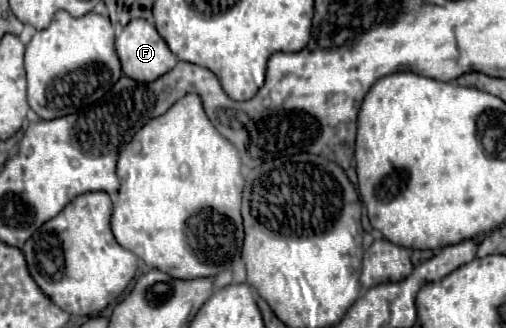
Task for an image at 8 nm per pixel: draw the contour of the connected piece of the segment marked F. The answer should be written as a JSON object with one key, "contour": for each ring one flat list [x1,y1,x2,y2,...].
{"contour":[[132,20,122,30,122,34,116,38,116,52,122,62,122,72,136,82,154,82,158,76,164,76,166,72,170,72,178,62,178,58,166,46,164,38,146,20]]}

